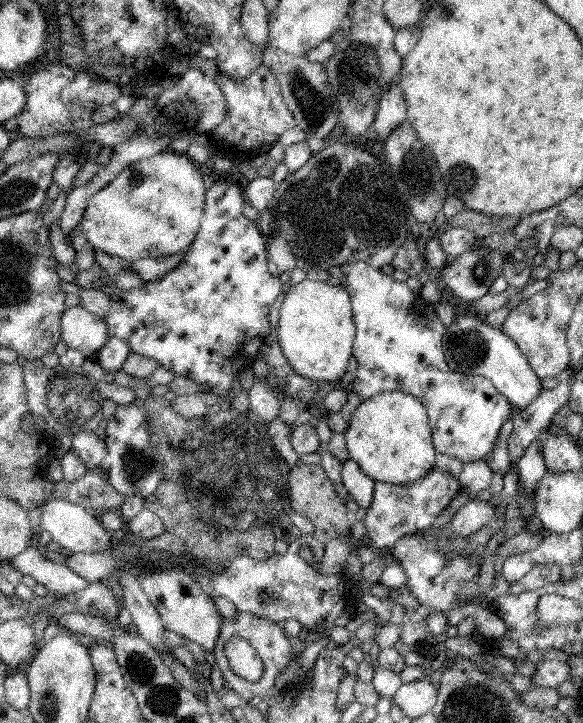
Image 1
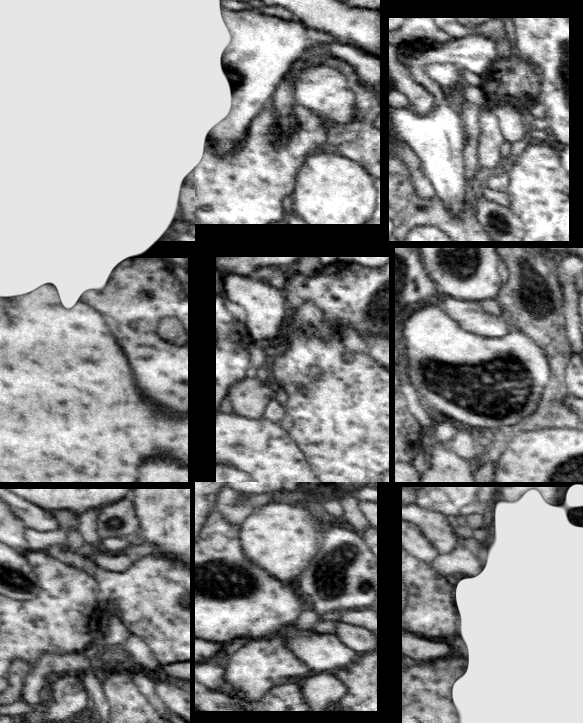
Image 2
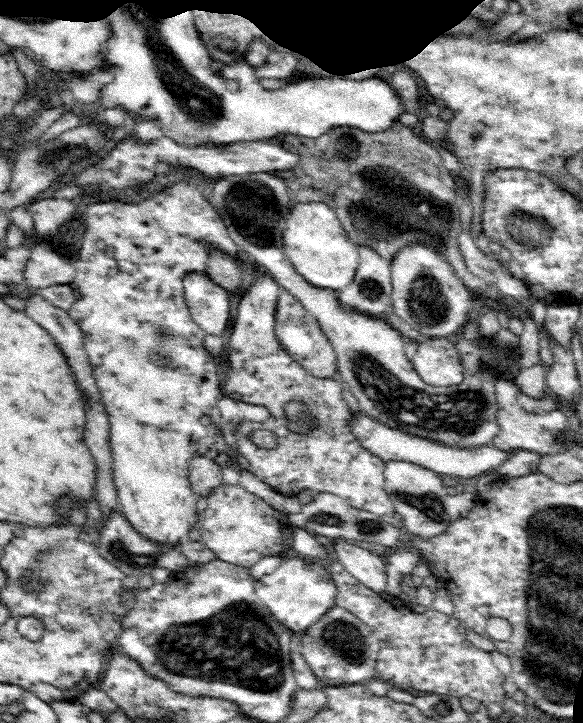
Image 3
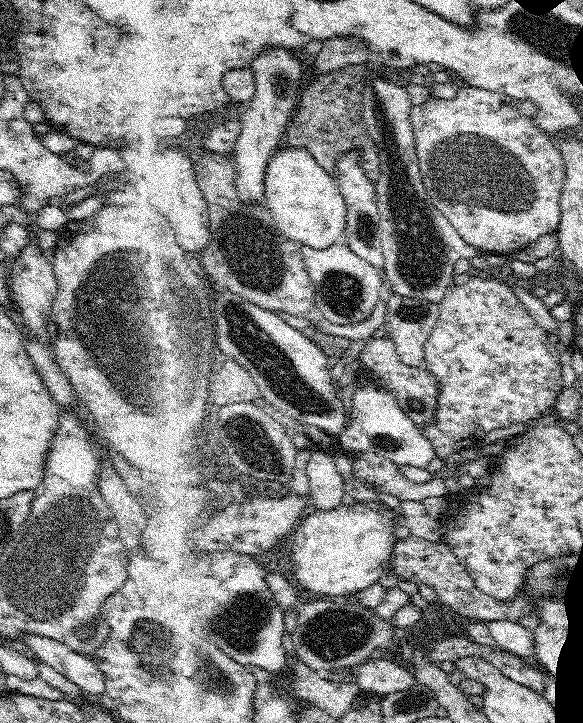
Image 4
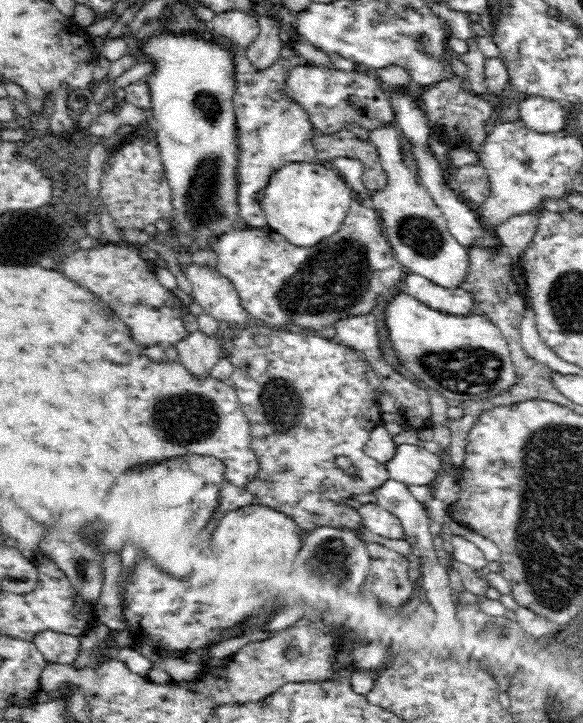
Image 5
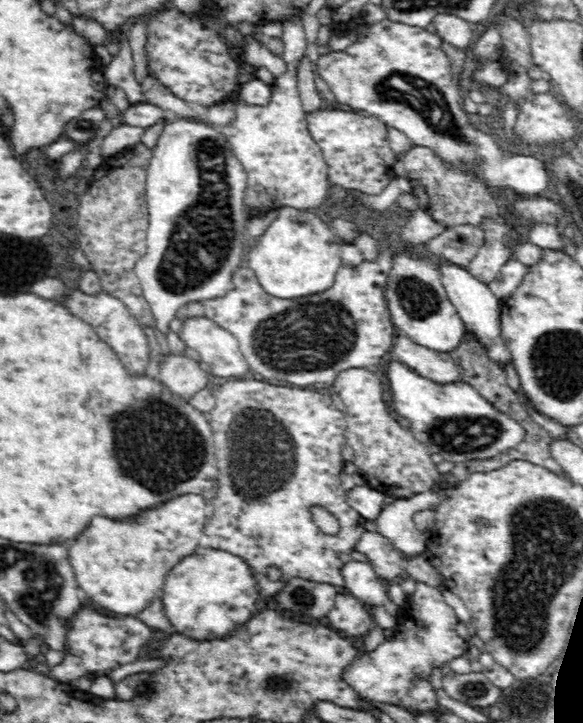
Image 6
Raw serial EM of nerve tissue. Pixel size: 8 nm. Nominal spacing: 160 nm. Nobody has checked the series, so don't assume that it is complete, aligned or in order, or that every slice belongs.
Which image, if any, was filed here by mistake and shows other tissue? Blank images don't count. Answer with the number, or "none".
1

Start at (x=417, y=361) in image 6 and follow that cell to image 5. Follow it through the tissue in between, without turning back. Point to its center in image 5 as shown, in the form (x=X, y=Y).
(x=455, y=301)

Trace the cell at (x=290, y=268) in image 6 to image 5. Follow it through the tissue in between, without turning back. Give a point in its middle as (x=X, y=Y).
(x=306, y=204)

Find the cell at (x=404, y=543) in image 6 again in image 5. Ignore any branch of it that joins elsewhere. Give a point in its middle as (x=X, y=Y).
(x=412, y=466)

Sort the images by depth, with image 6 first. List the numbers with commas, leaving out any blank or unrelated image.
6, 5, 2, 3, 4

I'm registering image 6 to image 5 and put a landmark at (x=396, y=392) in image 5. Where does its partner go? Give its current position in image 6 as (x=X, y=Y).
(x=381, y=444)

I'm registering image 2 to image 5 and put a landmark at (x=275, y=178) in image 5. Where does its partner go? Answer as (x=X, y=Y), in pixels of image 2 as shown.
(x=301, y=174)

